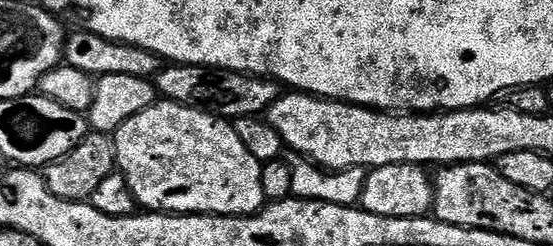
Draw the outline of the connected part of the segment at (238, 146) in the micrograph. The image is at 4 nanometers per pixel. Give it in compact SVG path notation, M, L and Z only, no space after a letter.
M156 101L149 109L141 109L137 117L129 117L113 133L115 166L118 174L129 181L133 197L140 208L151 213L177 215L255 215L263 210L265 200L261 189L263 164L245 149L241 137L228 120L198 111L180 103Z

